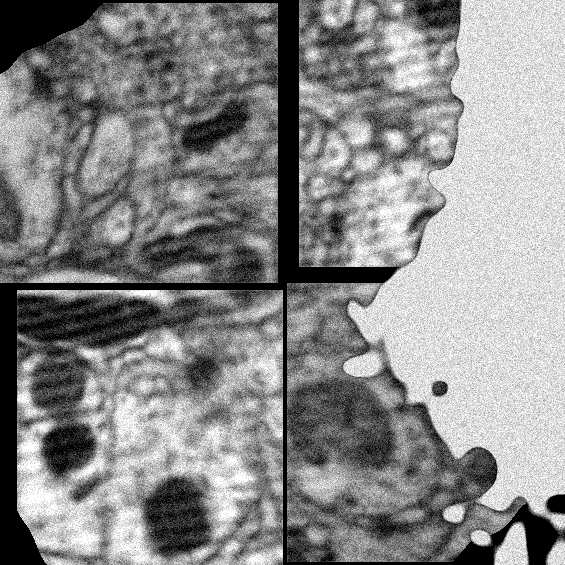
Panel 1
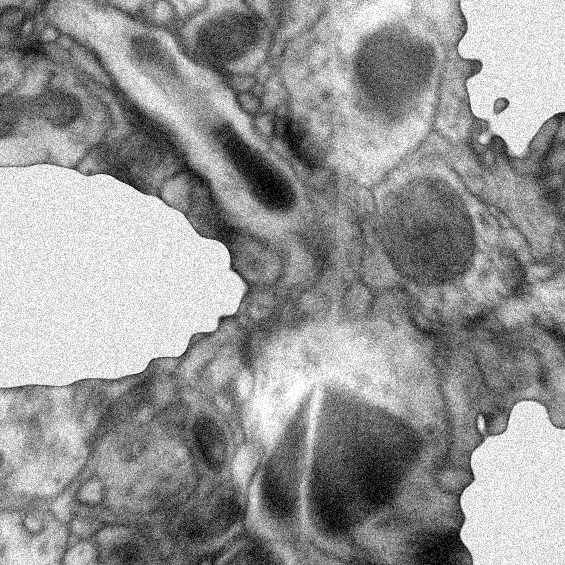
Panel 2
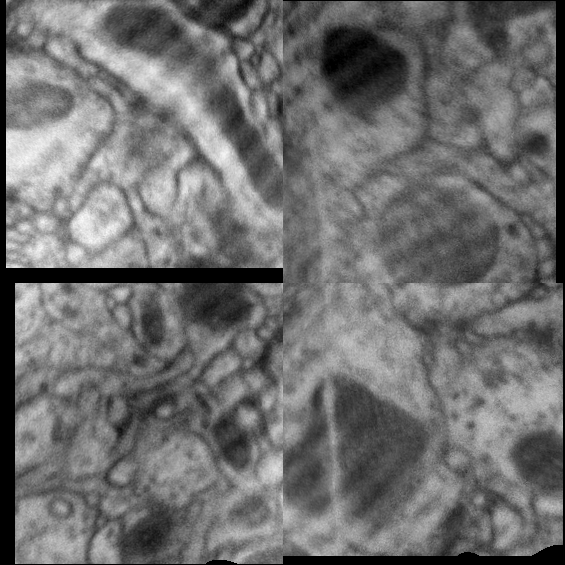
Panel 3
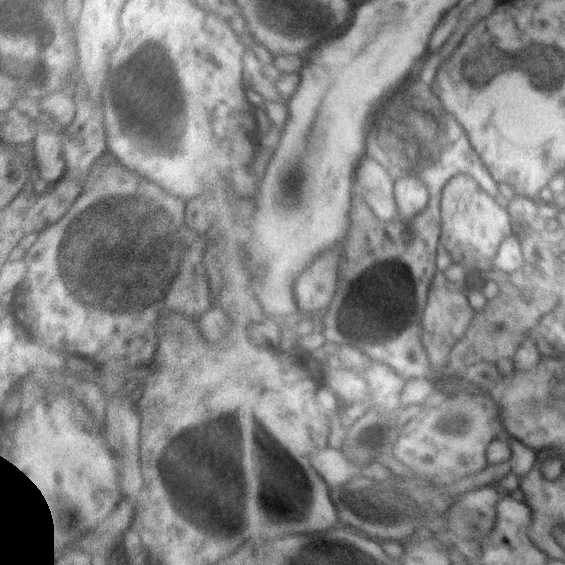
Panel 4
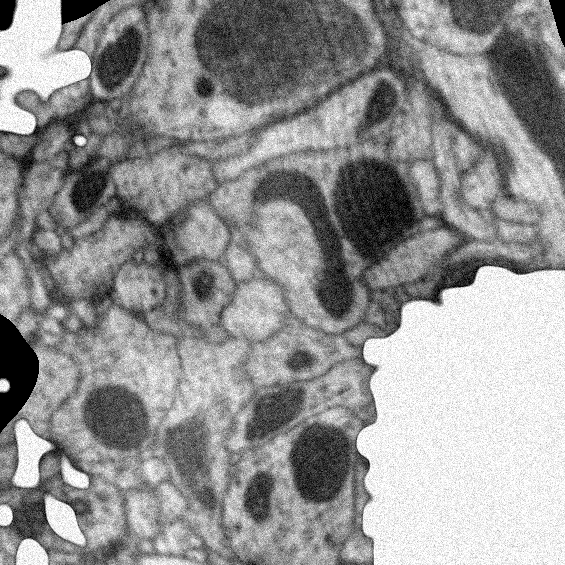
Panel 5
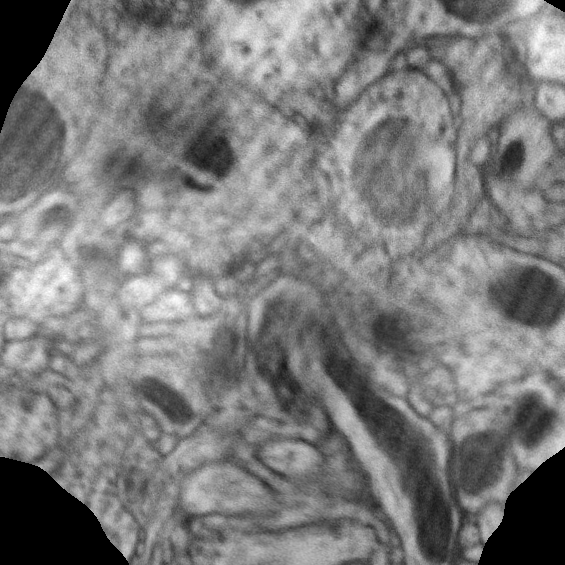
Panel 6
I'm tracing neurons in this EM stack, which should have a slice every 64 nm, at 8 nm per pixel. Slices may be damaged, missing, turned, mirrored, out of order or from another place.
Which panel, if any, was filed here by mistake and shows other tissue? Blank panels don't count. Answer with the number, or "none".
5

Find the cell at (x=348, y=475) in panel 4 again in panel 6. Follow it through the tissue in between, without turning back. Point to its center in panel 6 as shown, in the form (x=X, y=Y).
(x=118, y=207)

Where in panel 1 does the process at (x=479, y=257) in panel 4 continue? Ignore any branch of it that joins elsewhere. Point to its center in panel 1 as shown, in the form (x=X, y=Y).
(x=106, y=161)

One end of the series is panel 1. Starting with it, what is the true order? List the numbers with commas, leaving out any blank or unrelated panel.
1, 6, 3, 2, 4

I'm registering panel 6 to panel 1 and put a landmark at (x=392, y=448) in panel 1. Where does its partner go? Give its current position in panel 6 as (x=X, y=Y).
(x=389, y=117)

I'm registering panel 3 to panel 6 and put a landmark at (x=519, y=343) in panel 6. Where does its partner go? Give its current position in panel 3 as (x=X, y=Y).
(x=306, y=43)

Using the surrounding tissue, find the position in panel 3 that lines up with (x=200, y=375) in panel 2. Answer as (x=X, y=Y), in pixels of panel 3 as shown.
(x=222, y=384)

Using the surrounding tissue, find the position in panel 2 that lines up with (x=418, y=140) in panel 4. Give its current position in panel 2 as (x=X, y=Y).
(x=129, y=162)

